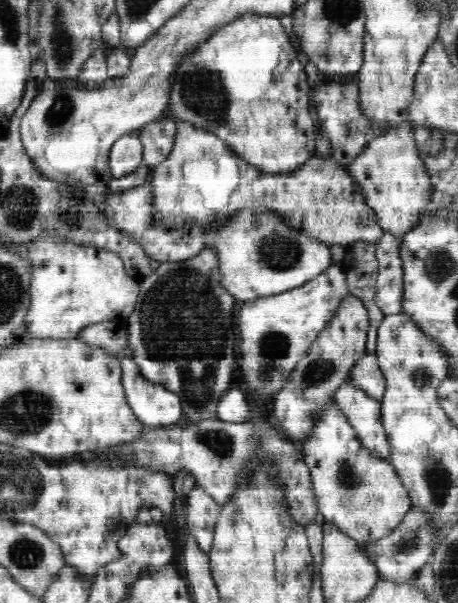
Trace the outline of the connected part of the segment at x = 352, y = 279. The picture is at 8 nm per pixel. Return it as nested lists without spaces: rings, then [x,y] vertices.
[[[356,241],[344,245],[343,260],[339,268],[346,273],[350,294],[360,299],[369,312],[370,326],[366,342],[368,353],[375,352],[377,330],[385,317],[376,306],[376,282],[379,263],[376,254],[376,243]]]

